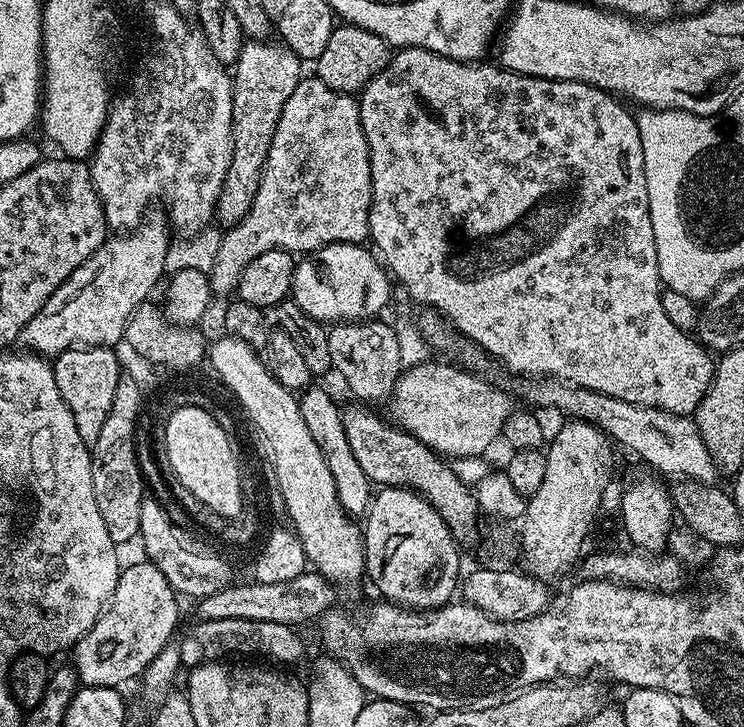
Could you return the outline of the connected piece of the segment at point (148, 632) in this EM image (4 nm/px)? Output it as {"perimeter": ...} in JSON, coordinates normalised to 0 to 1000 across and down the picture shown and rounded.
{"perimeter":[[[190,773],[165,783],[161,807],[132,856],[99,889],[99,917],[109,942],[161,946],[171,935],[192,931],[196,916],[233,879],[242,853],[239,816],[223,801],[212,779]]]}

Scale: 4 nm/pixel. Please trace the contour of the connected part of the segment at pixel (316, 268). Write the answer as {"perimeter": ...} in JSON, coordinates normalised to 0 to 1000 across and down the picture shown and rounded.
{"perimeter":[[[440,336],[413,348],[395,371],[390,411],[437,448],[509,436],[527,407],[528,387],[517,365],[492,343],[489,336]]]}

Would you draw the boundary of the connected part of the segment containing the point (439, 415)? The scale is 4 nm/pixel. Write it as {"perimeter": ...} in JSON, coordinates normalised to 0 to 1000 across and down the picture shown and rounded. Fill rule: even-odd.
{"perimeter":[[[574,498],[554,505],[544,505],[527,532],[524,557],[527,556],[526,576],[544,594],[562,602],[574,616],[590,623],[598,630],[649,629],[655,616],[665,605],[673,604],[680,575],[691,565],[688,550],[667,528],[638,517],[634,512],[622,512],[608,501],[583,501]]]}

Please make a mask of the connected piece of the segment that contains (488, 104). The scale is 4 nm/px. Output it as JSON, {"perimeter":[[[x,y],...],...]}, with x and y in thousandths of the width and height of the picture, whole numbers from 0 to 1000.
{"perimeter":[[[539,66],[527,84],[484,122],[484,161],[497,206],[500,246],[495,322],[499,334],[505,334],[504,345],[513,354],[520,373],[535,391],[538,384],[539,393],[562,417],[587,424],[614,458],[618,455],[626,466],[636,468],[685,510],[712,517],[710,520],[757,524],[901,569],[930,572],[957,524],[960,495],[934,461],[911,454],[911,448],[901,443],[890,421],[884,344],[879,338],[879,311],[874,305],[874,278],[868,267],[868,223],[863,217],[863,184],[858,184],[855,160],[844,155],[824,128],[810,127],[797,116],[703,105],[656,87],[612,83],[571,66]]]}

